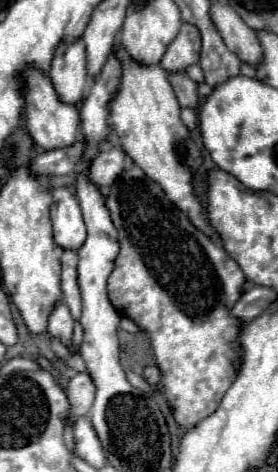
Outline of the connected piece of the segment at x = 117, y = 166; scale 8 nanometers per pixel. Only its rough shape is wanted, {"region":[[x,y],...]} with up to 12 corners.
{"region":[[119,148],[97,154],[87,166],[89,182],[111,186],[123,172]]}

